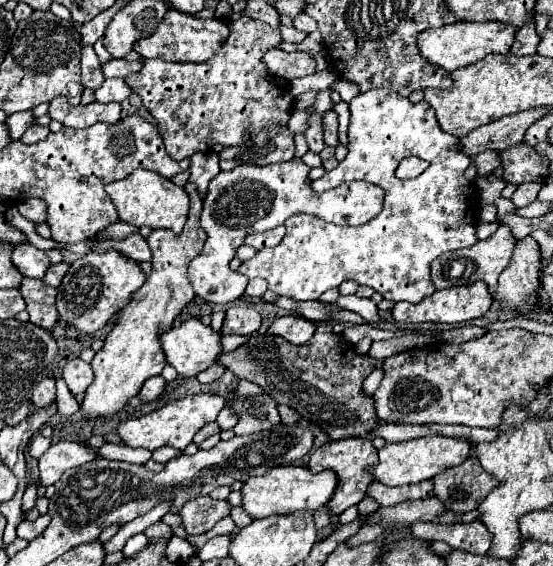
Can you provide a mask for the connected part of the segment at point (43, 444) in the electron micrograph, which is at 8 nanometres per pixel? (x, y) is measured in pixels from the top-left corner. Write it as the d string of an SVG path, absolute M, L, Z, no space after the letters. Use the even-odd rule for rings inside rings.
M35 435L33 437L33 444L32 440L29 447L29 453L32 457L38 459L51 445L51 438L47 438L40 435Z

